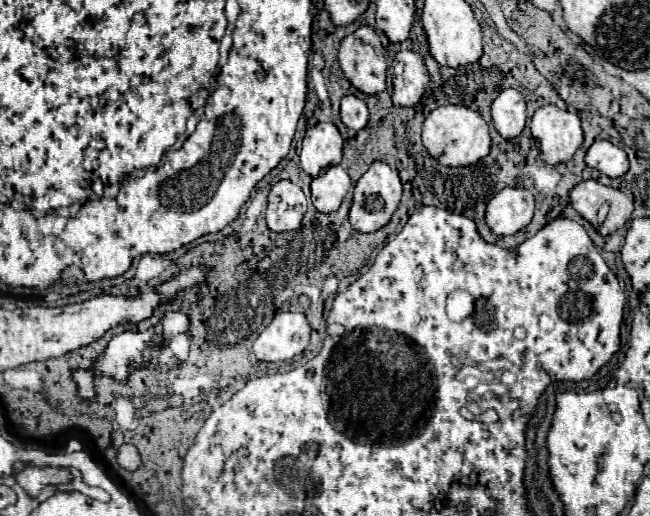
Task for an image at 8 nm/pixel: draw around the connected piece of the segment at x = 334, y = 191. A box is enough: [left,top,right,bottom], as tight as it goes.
[312,165,350,213]

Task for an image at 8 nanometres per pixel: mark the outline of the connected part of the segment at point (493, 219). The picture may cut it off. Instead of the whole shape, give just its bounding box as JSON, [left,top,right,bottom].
[486,187,534,237]

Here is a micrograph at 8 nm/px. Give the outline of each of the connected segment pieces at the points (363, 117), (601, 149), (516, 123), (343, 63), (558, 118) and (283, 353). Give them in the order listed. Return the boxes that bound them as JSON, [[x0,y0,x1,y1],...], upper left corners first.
[[340,95,368,131],[586,139,628,177],[492,89,526,139],[338,25,386,95],[530,105,582,165],[254,313,310,361]]

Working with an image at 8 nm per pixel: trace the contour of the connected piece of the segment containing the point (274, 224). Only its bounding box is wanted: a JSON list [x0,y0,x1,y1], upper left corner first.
[266,181,306,231]

